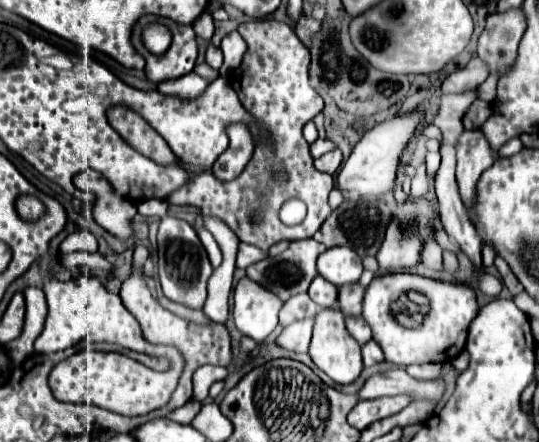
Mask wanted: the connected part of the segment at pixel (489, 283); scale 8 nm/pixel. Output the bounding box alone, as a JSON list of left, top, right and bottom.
[480,273,502,297]

